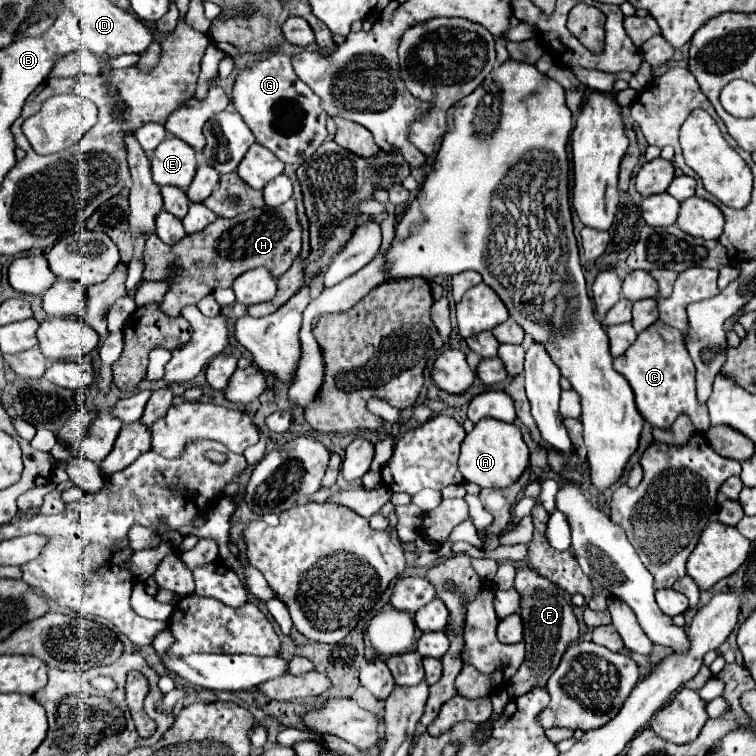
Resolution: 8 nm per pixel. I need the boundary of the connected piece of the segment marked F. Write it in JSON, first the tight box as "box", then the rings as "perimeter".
{"box":[508,565,578,697],"perimeter":[[[530,565],[516,569],[514,587],[520,593],[520,615],[524,621],[524,643],[526,643],[526,659],[518,673],[512,677],[508,685],[508,693],[512,697],[520,697],[534,687],[544,687],[554,669],[558,667],[566,647],[578,639],[578,623],[572,613],[572,605],[568,603],[562,589],[552,585],[546,577],[540,577]]]}

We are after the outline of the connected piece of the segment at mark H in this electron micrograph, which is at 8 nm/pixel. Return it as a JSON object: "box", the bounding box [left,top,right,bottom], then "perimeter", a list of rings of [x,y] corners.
{"box":[144,199,302,315],"perimeter":[[[288,199],[282,207],[262,207],[262,209],[250,209],[242,215],[236,215],[232,219],[216,219],[208,229],[202,229],[200,233],[186,235],[180,239],[176,245],[166,245],[160,241],[158,235],[150,235],[146,241],[144,249],[144,279],[148,281],[164,281],[168,279],[170,287],[164,297],[164,313],[166,315],[180,315],[180,309],[184,305],[196,305],[202,297],[210,295],[216,287],[230,287],[238,275],[244,271],[256,269],[256,267],[266,267],[276,279],[292,265],[292,261],[298,257],[302,245],[302,227],[300,219],[296,215],[296,201]]]}

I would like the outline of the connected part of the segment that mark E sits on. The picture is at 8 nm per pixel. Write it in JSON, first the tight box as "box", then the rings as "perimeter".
{"box":[152,137,198,189],"perimeter":[[[178,137],[164,139],[152,153],[152,177],[154,177],[154,183],[158,187],[174,185],[174,187],[180,187],[180,189],[188,189],[188,185],[190,185],[190,181],[196,173],[196,167],[198,167],[196,151],[190,145],[186,145],[184,141],[180,141]]]}

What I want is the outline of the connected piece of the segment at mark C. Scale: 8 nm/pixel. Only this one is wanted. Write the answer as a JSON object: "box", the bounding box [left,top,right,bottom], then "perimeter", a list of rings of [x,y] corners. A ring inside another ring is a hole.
{"box":[614,321,710,431],"perimeter":[[[662,321],[652,323],[648,329],[638,333],[636,341],[622,357],[614,359],[614,369],[620,371],[630,383],[636,395],[636,407],[652,427],[668,429],[678,415],[686,413],[690,415],[698,431],[710,429],[708,409],[696,401],[696,387],[694,387],[696,369],[686,351],[684,335],[678,329],[672,329]]]}

